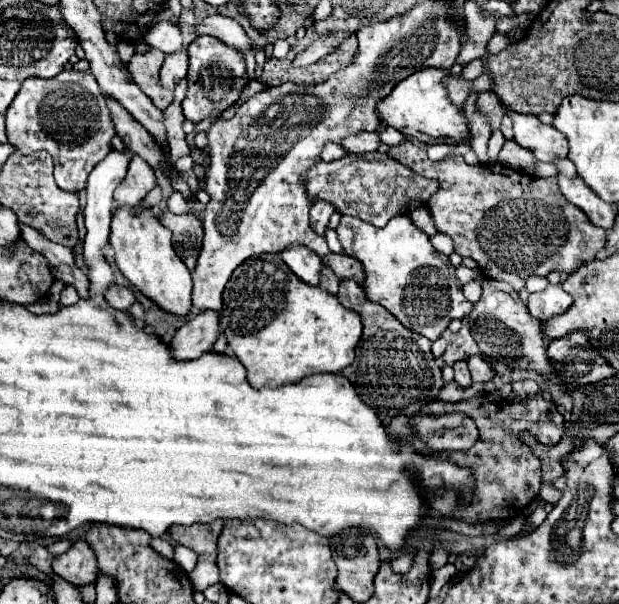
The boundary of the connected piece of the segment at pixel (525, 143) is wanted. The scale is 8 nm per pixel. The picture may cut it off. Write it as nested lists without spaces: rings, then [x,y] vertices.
[[[503,107],[505,115],[511,117],[515,129],[515,141],[521,147],[531,147],[537,161],[553,163],[555,159],[563,159],[569,153],[567,139],[559,135],[551,125],[543,125],[535,115],[519,115],[509,107]]]

